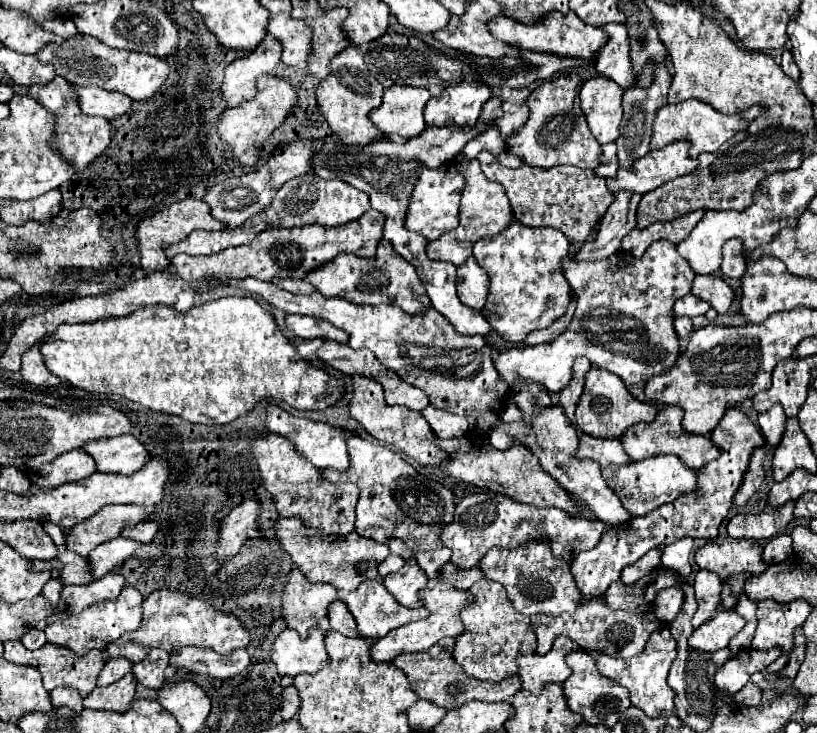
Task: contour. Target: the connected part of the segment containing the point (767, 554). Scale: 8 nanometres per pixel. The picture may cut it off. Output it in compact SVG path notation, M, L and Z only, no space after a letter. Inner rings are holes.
M787 534L775 536L763 548L763 558L767 560L767 564L783 562L787 556L791 556L791 538Z

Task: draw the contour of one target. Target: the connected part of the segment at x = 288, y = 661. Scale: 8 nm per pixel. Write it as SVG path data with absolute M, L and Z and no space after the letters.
M325 626L319 630L313 630L305 640L299 638L295 630L283 630L271 648L271 660L277 666L277 672L283 676L297 676L303 672L317 672L325 662L329 662L329 656L325 652L323 644Z

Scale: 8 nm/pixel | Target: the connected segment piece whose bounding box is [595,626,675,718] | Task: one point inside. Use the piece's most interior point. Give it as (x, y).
(645, 676)

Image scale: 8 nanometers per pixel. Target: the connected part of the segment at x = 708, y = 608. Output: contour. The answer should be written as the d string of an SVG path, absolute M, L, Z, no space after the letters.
M699 570L695 574L695 580L693 580L693 588L695 588L695 598L697 598L697 612L693 616L693 626L701 626L703 622L707 622L717 606L721 604L721 588L723 588L723 582L721 578L717 578L717 574L709 572L709 570Z

